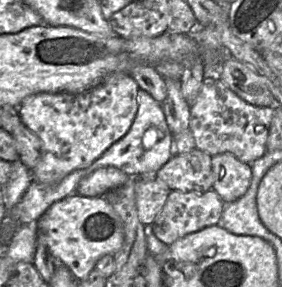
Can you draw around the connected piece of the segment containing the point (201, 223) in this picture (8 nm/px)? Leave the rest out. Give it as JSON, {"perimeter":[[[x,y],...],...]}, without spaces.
{"perimeter":[[[212,189],[203,193],[172,190],[169,192],[161,211],[153,221],[151,231],[168,246],[187,234],[218,224],[223,207],[223,201]]]}

